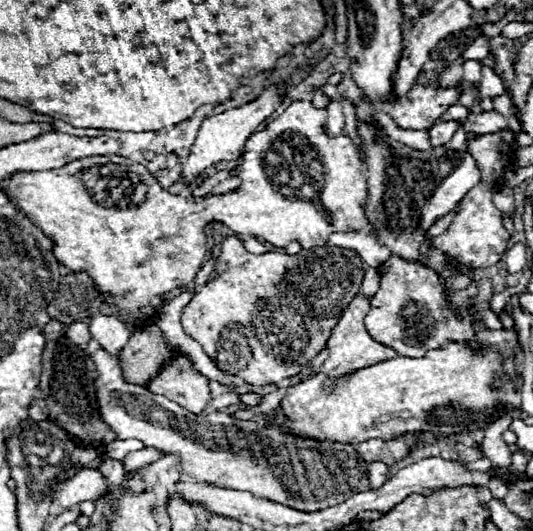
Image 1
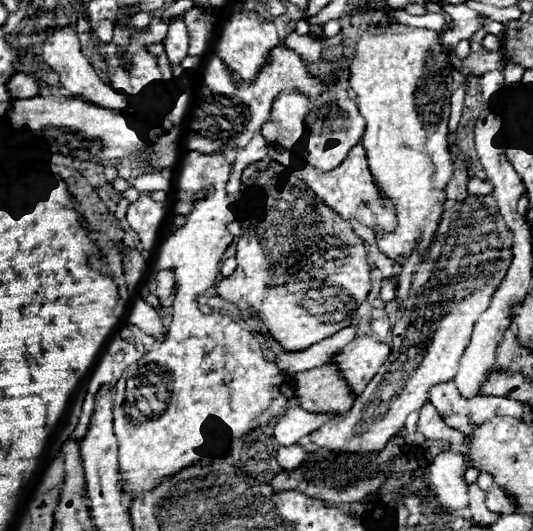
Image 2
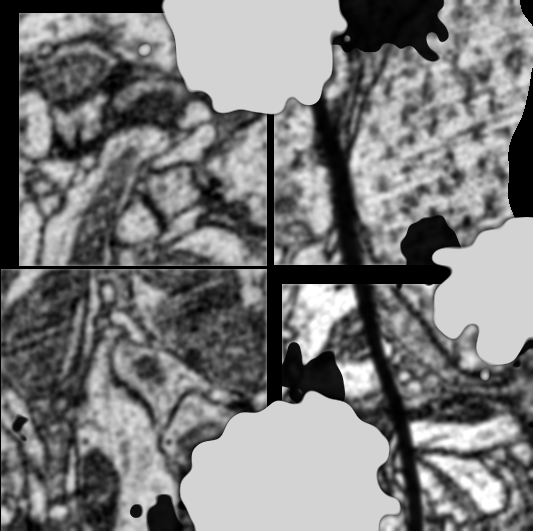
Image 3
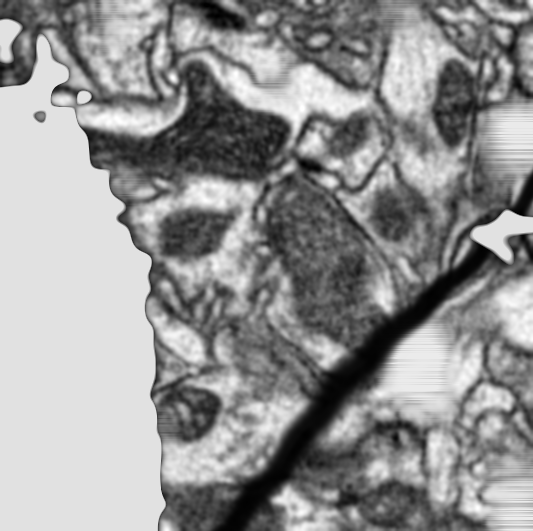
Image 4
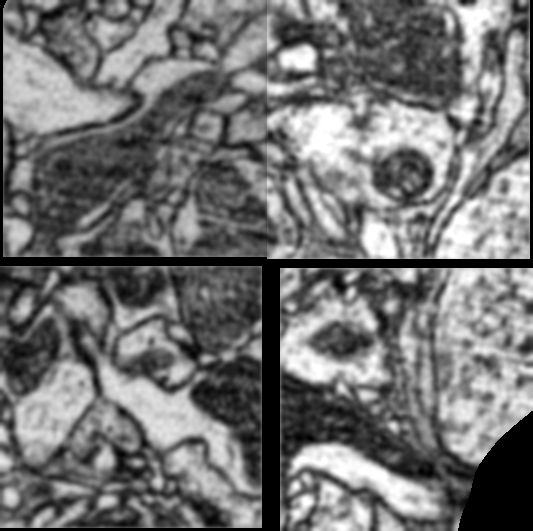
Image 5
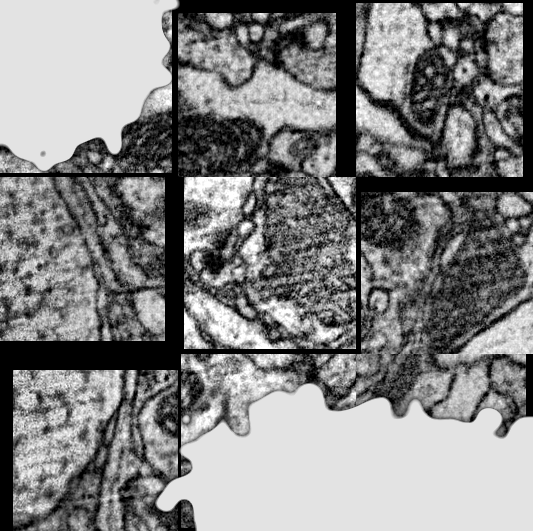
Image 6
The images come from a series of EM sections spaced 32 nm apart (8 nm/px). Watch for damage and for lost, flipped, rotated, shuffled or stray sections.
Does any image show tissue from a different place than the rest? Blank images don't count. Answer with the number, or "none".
none

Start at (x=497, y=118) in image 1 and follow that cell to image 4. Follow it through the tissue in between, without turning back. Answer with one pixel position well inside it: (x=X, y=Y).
(x=162, y=56)

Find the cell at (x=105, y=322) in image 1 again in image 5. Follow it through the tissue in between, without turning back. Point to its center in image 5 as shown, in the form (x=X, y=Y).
(x=255, y=81)

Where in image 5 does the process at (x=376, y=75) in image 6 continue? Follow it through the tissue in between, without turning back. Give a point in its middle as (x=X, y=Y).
(x=49, y=386)

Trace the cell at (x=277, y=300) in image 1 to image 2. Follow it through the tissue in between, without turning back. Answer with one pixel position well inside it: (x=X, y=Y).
(x=279, y=215)

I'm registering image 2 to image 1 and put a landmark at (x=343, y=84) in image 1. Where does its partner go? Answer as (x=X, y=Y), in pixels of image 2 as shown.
(x=116, y=169)

